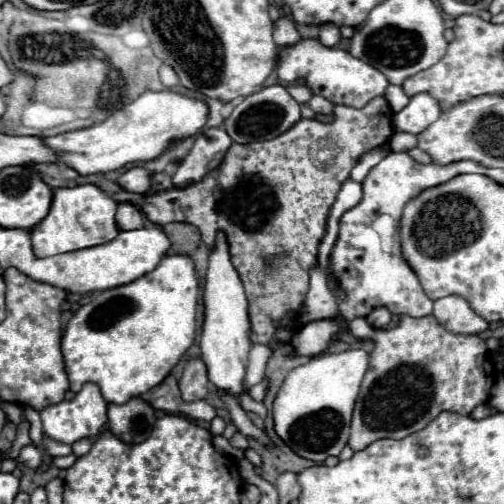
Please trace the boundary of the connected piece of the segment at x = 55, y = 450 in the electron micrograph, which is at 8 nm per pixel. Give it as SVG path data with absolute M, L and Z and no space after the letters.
M44 435L44 439L42 439L42 443L44 443L44 451L48 453L48 455L70 455L72 453L72 449L66 445L66 443L58 443L58 441L54 441L54 439L50 439L50 437L46 437Z

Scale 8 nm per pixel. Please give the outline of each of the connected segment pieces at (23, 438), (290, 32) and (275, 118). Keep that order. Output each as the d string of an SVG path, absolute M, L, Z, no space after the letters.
M24 421L24 423L18 425L18 435L16 435L14 447L12 447L12 451L10 451L8 455L10 455L10 457L16 457L18 451L20 451L24 445L28 445L28 443L32 443L32 441L30 441L30 437L28 437L28 421Z
M280 17L276 23L274 23L274 43L278 47L290 47L290 45L296 45L300 41L300 33L296 31L296 23L288 17Z
M270 85L270 87L262 87L258 93L252 93L248 97L244 97L234 109L232 113L224 119L224 131L230 135L230 139L234 143L252 143L252 141L268 141L274 139L278 135L282 135L284 131L288 131L294 123L298 123L302 119L302 111L298 101L294 101L294 97L288 93L288 89L284 85Z

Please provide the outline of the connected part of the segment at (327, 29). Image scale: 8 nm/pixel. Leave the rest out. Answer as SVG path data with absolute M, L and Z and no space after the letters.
M332 23L320 25L320 43L326 47L334 47L340 41L340 29Z

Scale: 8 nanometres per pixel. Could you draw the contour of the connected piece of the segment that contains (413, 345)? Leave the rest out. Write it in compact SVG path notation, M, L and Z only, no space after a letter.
M402 315L400 323L392 329L374 331L374 351L370 353L370 367L364 375L360 395L356 399L354 417L352 417L352 433L350 447L354 451L362 451L370 443L378 439L404 439L420 429L424 429L438 413L454 411L460 415L470 415L472 409L488 399L488 349L486 343L478 335L456 335L446 331L432 315L428 317L408 317Z

